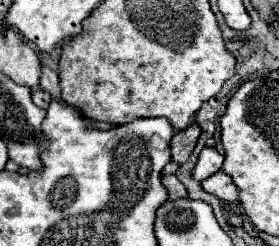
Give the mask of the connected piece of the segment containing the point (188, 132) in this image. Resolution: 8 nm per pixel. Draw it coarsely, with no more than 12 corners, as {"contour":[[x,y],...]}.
{"contour":[[190,123],[172,137],[172,161],[186,163],[200,137]]}

